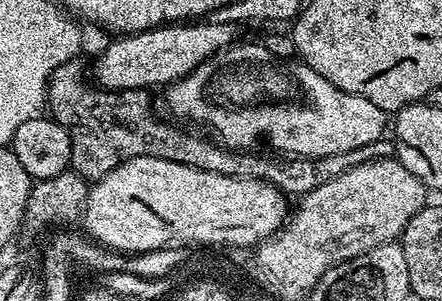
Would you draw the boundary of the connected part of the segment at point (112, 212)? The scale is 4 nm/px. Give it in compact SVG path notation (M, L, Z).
M135 157L129 161L124 161L117 169L112 169L105 177L99 178L88 190L88 201L84 205L82 214L82 222L84 221L83 232L87 234L92 241L104 246L105 249L116 250L122 254L139 254L152 251L152 246L158 246L165 243L184 242L184 241L228 241L230 242L230 227L226 227L226 223L234 223L234 242L251 243L256 242L257 238L267 241L269 237L273 237L280 230L281 225L288 220L290 216L290 205L288 209L289 198L280 190L276 189L270 183L259 181L253 177L231 177L230 175L222 175L214 171L202 171L198 167L190 167L183 165L177 161L170 159L162 159L161 157Z

